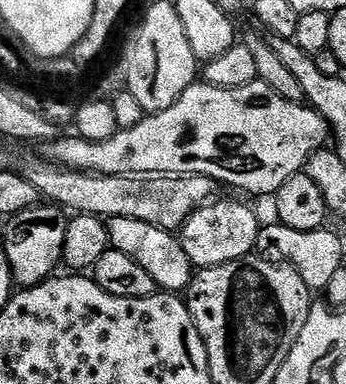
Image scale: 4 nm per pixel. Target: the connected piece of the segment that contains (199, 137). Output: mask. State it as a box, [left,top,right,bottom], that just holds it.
[42,80,329,196]

